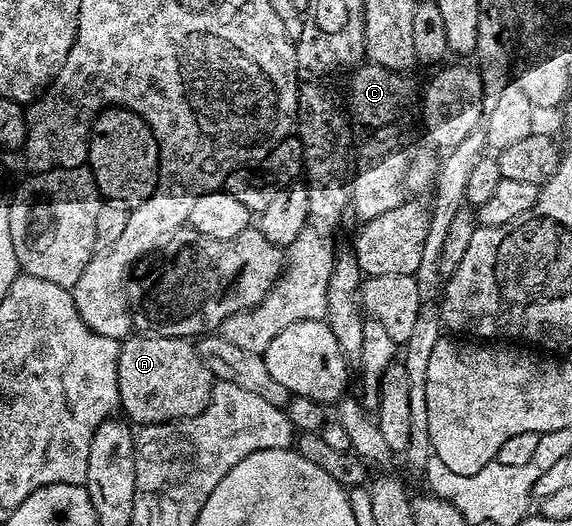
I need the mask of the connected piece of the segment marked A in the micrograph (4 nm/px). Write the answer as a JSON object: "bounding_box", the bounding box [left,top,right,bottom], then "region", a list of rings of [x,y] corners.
{"bounding_box":[117,334,213,426],"region":[[[132,334],[119,345],[117,382],[122,415],[132,425],[142,426],[201,414],[211,397],[213,377],[205,362],[201,362],[196,345],[190,339]]]}

